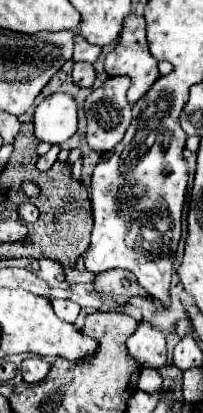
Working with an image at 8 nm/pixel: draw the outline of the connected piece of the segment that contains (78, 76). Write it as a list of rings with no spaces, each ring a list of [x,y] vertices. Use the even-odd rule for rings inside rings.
[[[75,63],[71,75],[73,75],[73,83],[75,83],[75,85],[85,87],[85,89],[91,89],[91,87],[93,87],[95,69],[93,69],[91,63]]]

